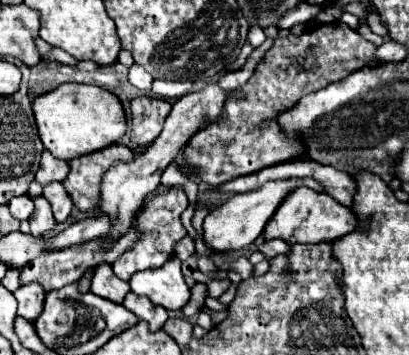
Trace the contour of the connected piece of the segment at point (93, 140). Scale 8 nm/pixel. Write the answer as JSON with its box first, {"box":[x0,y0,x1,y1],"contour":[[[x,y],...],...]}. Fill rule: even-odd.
{"box":[33,84,127,160],"contour":[[[61,84],[33,100],[33,114],[43,146],[61,160],[71,160],[115,144],[127,132],[125,112],[117,96],[99,86]]]}

